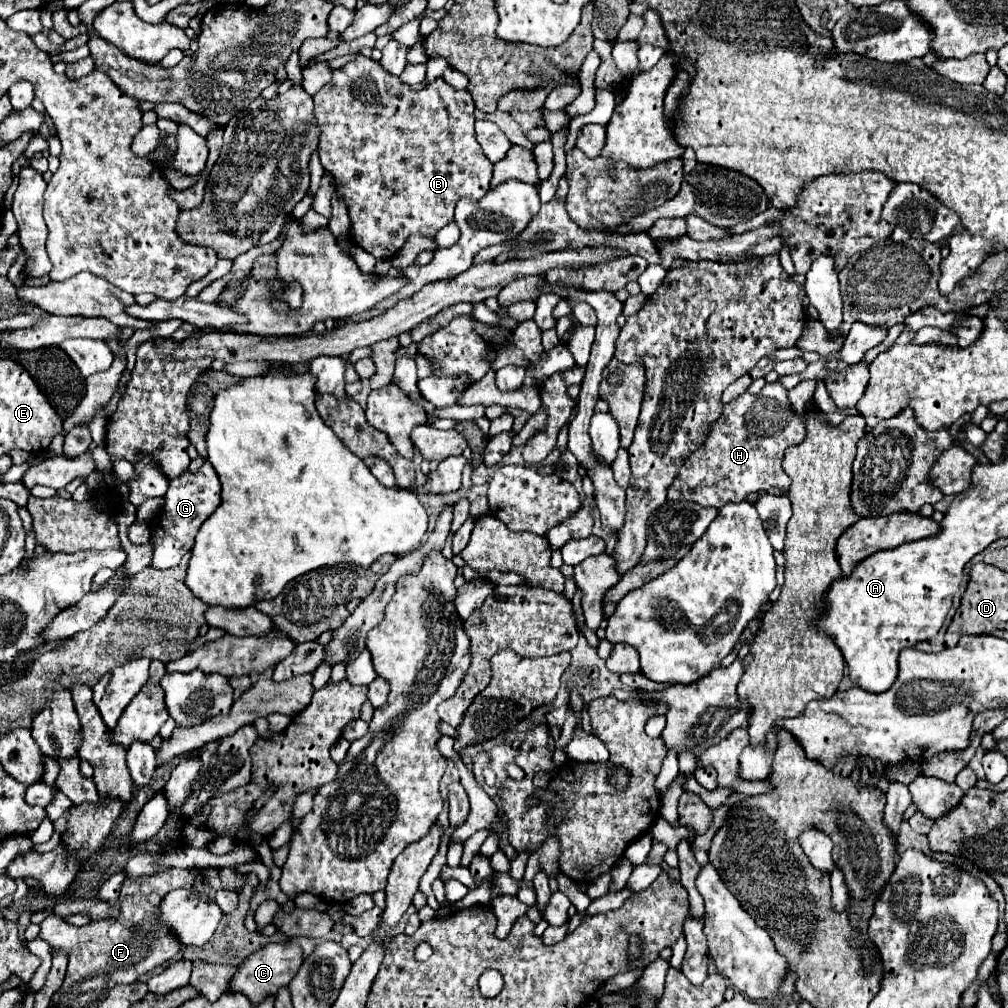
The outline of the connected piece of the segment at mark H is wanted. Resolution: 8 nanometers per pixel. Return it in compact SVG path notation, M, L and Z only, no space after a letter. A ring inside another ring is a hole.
M781 382L765 384L765 388L759 394L743 392L729 404L725 404L721 418L715 422L711 432L707 434L705 444L695 450L695 454L689 456L689 460L681 466L675 482L667 490L669 500L693 500L703 506L715 506L721 508L727 502L743 502L751 492L765 492L769 488L781 488L783 494L787 494L791 480L783 472L783 452L789 446L797 446L803 442L807 430L805 430L805 418L797 416L793 412L793 406L787 398L787 390Z

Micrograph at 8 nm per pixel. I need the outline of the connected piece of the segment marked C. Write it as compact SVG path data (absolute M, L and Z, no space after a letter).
M269 942L267 946L253 952L237 970L231 980L231 992L243 992L255 1006L267 996L277 996L279 988L285 988L303 964L303 948L295 942Z

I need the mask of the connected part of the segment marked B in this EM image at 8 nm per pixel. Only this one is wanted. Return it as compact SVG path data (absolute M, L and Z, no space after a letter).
M357 54L357 58L353 62L347 62L343 68L339 70L333 70L333 76L331 80L313 96L313 102L315 102L315 118L319 122L319 128L321 128L321 140L319 140L319 158L321 158L321 164L323 168L333 176L333 182L335 182L335 190L345 198L345 202L349 204L349 218L351 218L351 230L349 230L349 236L351 240L363 248L365 252L369 252L371 256L375 258L383 258L383 260L389 260L391 256L395 256L405 240L411 236L411 234L423 234L423 236L435 236L445 224L453 222L453 210L455 210L455 204L457 200L461 200L463 196L469 196L469 198L483 198L485 192L489 190L489 180L491 180L491 172L493 172L493 164L489 162L489 158L483 154L477 138L475 138L475 130L473 130L473 124L475 124L475 116L473 116L473 100L471 100L471 94L467 94L467 90L455 90L451 88L449 84L443 82L443 78L437 78L433 84L413 92L411 86L407 84L401 84L397 76L391 76L387 74L379 62L373 62L371 58L365 58L361 54Z

